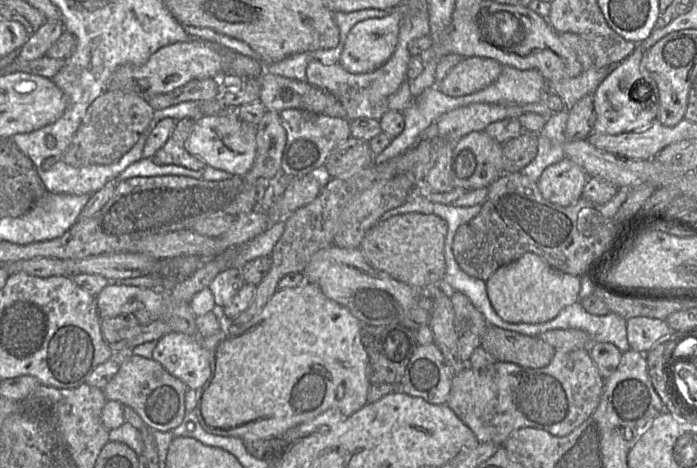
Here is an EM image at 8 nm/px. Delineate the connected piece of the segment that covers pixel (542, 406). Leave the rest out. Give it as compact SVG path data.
M589 349L555 351L551 362L543 368L527 368L500 361L481 369L465 365L463 370L453 375L446 404L471 429L480 443L503 445L511 433L523 427L542 429L554 436L563 437L580 426L596 410L603 393L604 380Z

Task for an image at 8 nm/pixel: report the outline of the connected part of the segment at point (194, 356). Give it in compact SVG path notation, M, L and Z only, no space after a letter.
M170 332L157 341L152 359L189 389L200 390L211 375L208 353L186 334Z

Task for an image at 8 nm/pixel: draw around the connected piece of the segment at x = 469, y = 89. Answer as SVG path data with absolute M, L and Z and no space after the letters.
M463 58L439 83L439 90L452 97L477 93L499 78L502 67L499 62L489 58Z

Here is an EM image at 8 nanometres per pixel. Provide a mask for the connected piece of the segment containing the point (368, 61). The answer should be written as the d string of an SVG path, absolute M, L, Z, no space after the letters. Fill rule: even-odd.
M400 4L382 18L367 19L356 24L348 34L339 64L348 72L362 74L372 72L387 62L397 47L405 6Z

